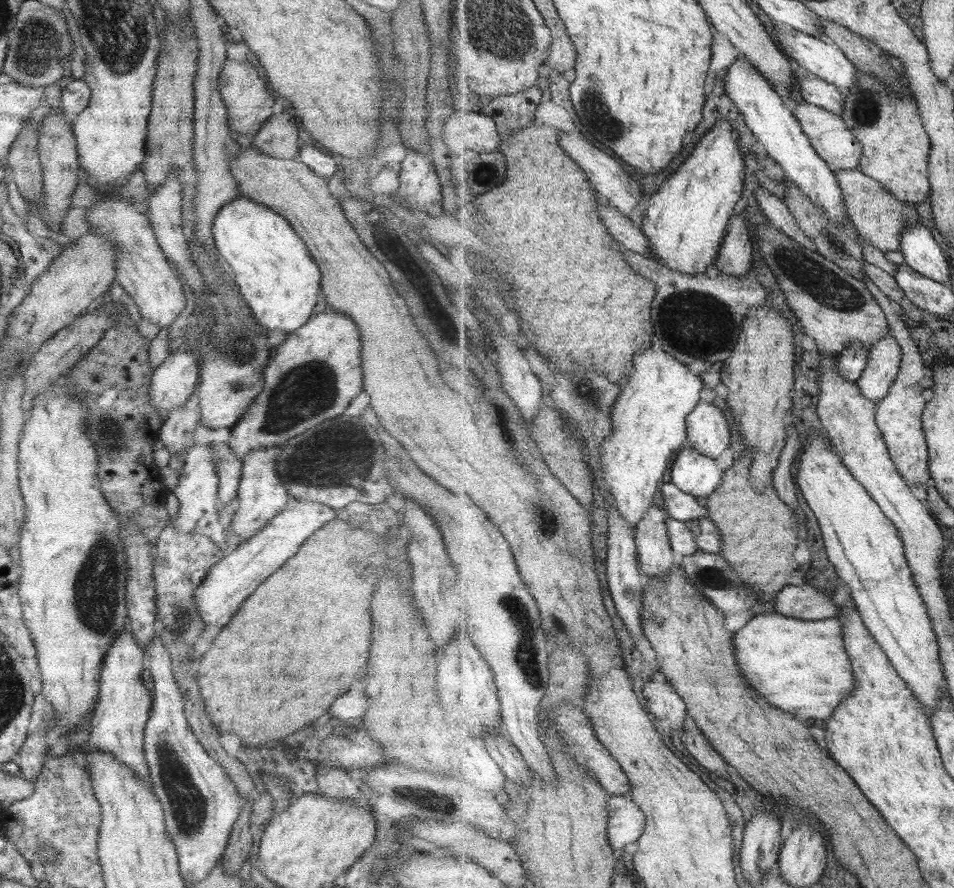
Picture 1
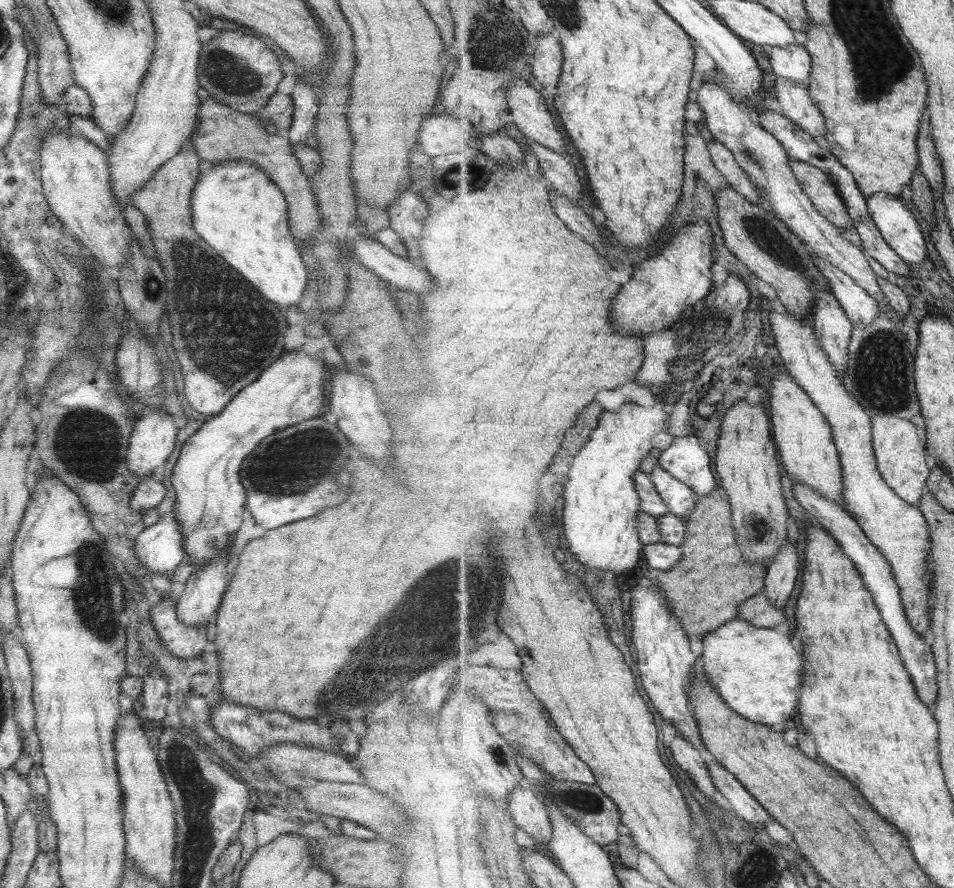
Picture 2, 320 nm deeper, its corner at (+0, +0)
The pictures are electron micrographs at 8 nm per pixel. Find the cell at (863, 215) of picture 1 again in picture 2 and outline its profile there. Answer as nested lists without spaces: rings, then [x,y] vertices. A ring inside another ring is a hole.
[[[795,159],[788,163],[803,187],[804,193],[827,220],[831,220],[835,226],[841,228],[854,227],[854,219],[851,218],[845,199],[834,185],[833,178],[825,170],[809,162]]]

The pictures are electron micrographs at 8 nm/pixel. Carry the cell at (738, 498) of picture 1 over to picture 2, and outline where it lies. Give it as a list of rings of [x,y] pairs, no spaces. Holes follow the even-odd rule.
[[[721,492],[700,498],[686,520],[686,535],[685,544],[681,547],[683,554],[676,567],[659,571],[657,576],[650,568],[642,571],[638,578],[650,578],[650,582],[658,584],[687,634],[694,640],[731,620],[739,619],[742,602],[763,592],[770,563],[769,560],[749,562],[743,555],[739,549],[729,496],[723,496]]]

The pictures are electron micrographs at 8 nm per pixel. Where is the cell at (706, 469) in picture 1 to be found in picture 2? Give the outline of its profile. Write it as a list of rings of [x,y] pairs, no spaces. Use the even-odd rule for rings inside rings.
[[[660,464],[651,471],[651,479],[657,492],[669,507],[669,511],[677,517],[689,517],[697,506],[700,497],[686,483],[675,479]]]

